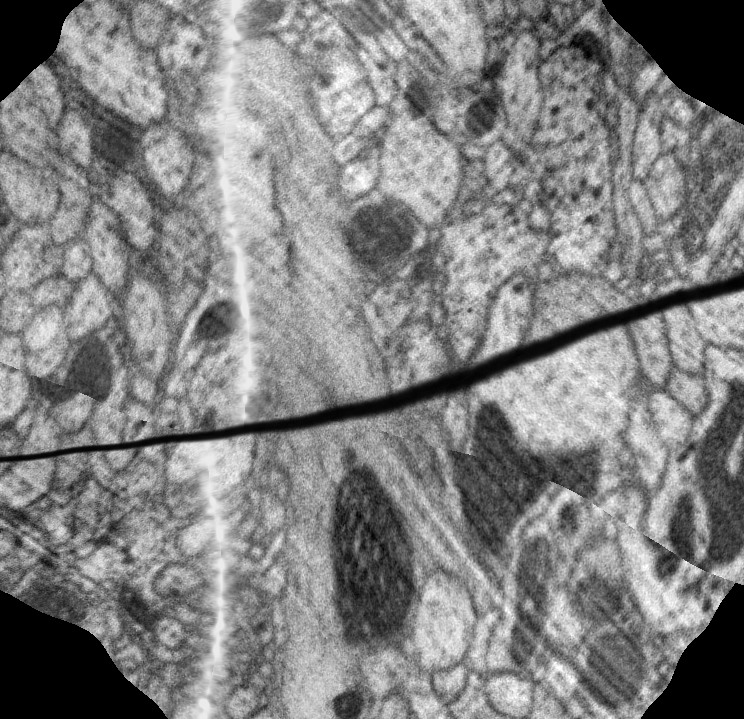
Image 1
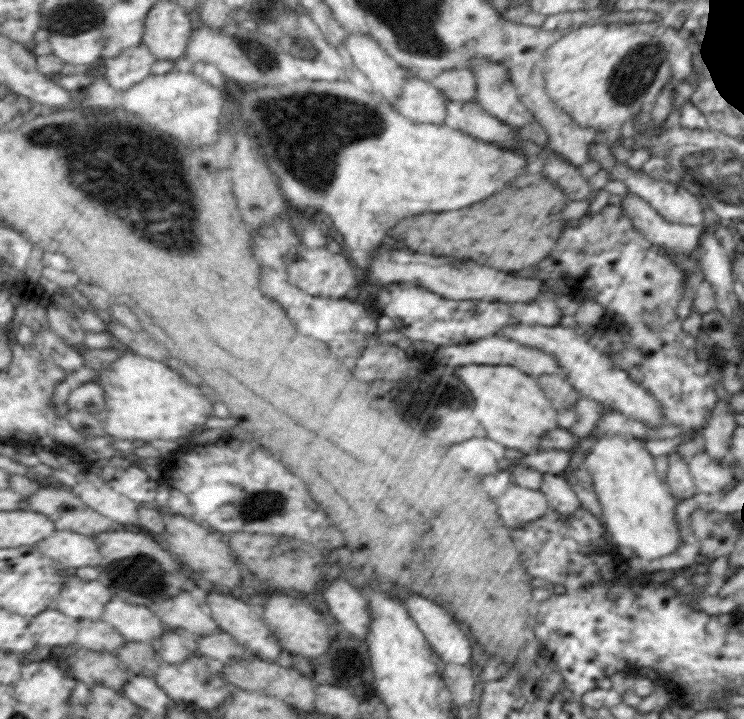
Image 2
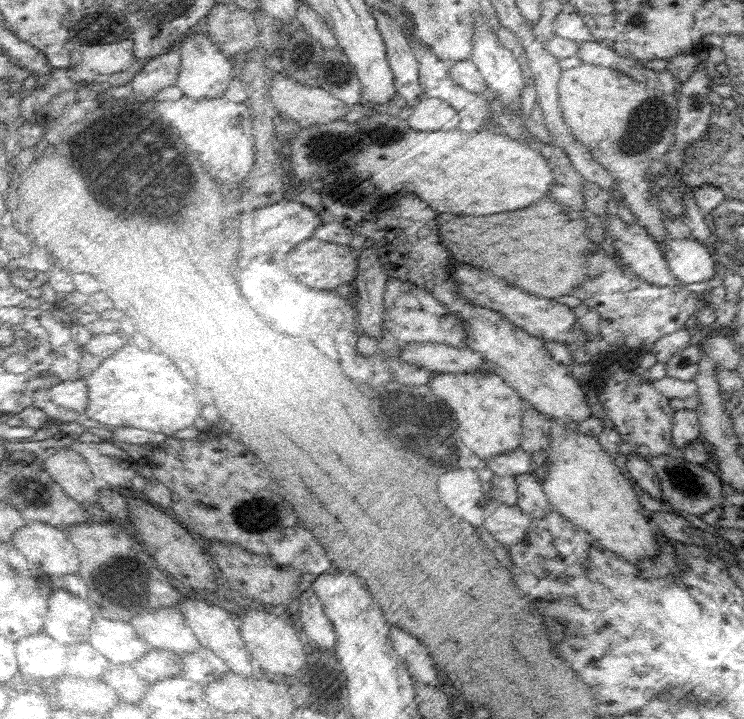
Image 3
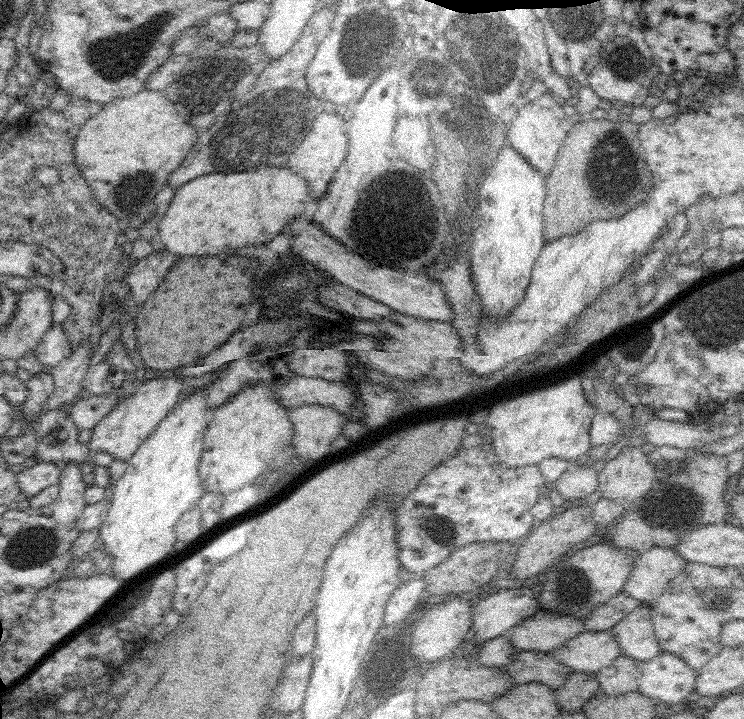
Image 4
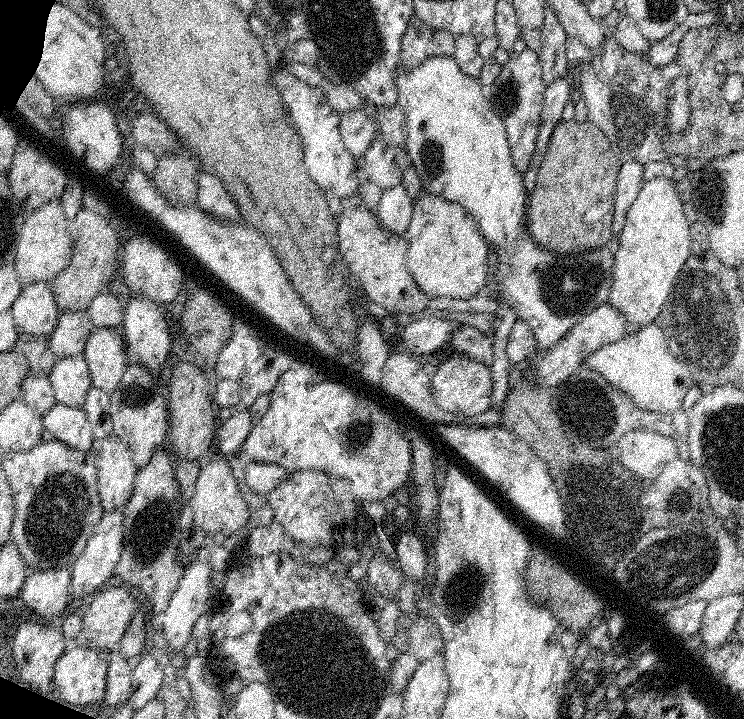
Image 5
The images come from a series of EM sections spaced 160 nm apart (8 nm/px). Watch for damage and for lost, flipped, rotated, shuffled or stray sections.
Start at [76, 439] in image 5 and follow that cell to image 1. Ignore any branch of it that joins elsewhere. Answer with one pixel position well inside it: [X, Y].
[1, 395]

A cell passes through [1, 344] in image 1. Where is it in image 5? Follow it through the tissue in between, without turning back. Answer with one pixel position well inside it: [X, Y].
[37, 393]

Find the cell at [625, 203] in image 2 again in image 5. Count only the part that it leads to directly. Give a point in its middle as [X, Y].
[630, 174]

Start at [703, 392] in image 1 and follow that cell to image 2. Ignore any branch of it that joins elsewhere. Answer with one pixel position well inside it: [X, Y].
[459, 86]

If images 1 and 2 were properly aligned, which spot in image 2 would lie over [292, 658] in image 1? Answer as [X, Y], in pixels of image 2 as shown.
[15, 209]

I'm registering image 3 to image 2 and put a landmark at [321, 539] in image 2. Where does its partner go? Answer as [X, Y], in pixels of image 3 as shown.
[312, 565]

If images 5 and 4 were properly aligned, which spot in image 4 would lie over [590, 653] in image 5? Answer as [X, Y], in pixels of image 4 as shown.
[650, 103]

